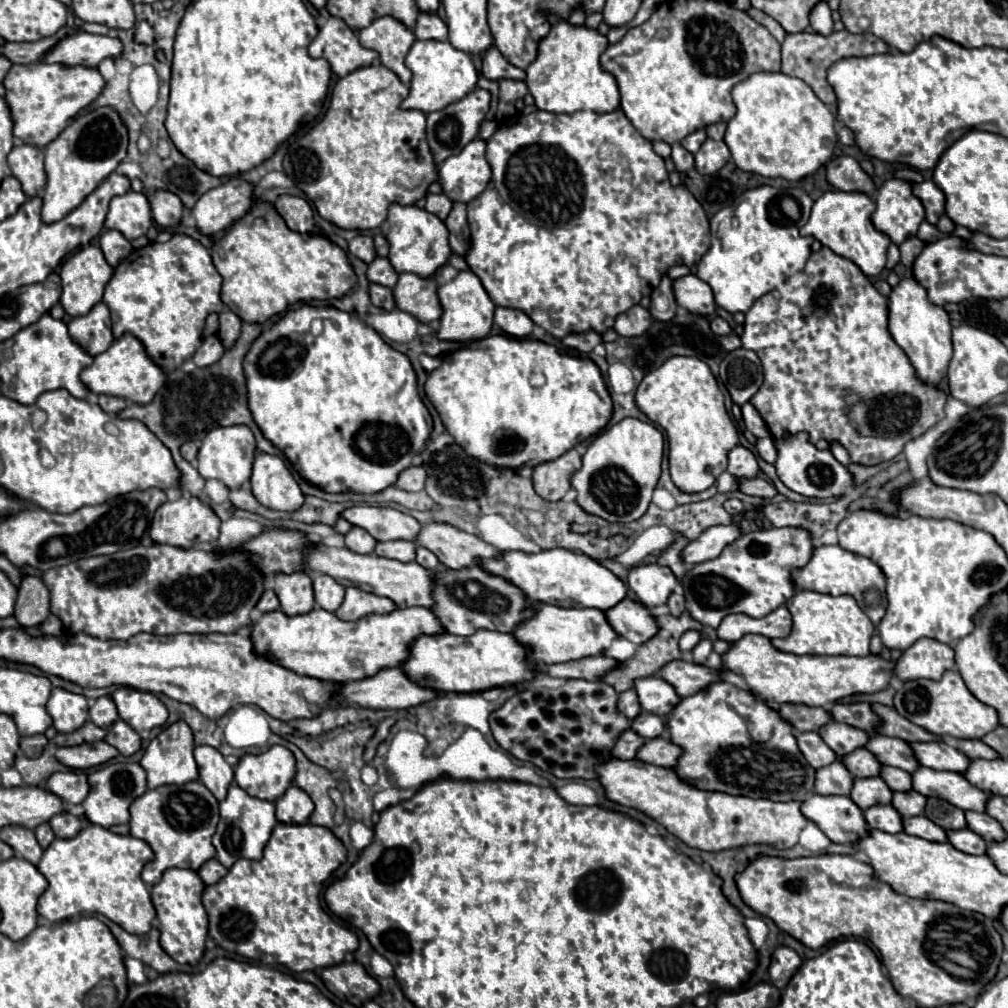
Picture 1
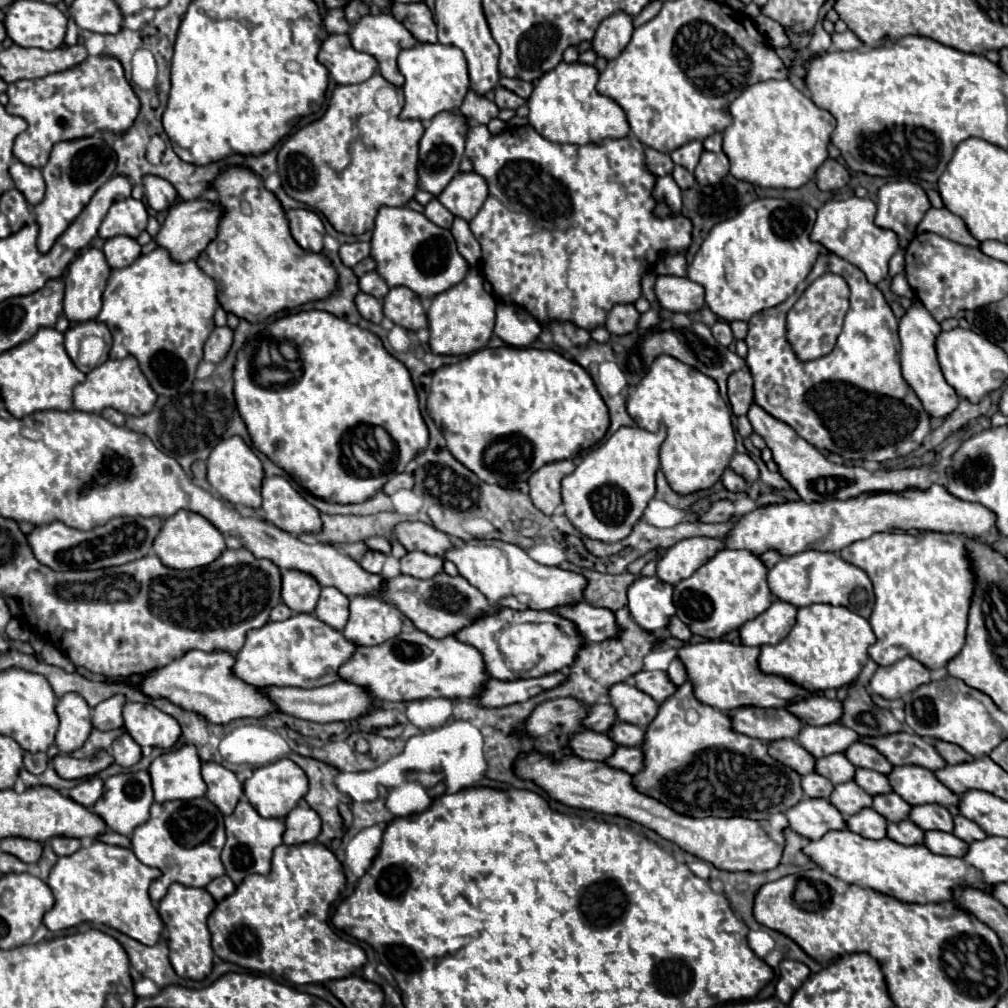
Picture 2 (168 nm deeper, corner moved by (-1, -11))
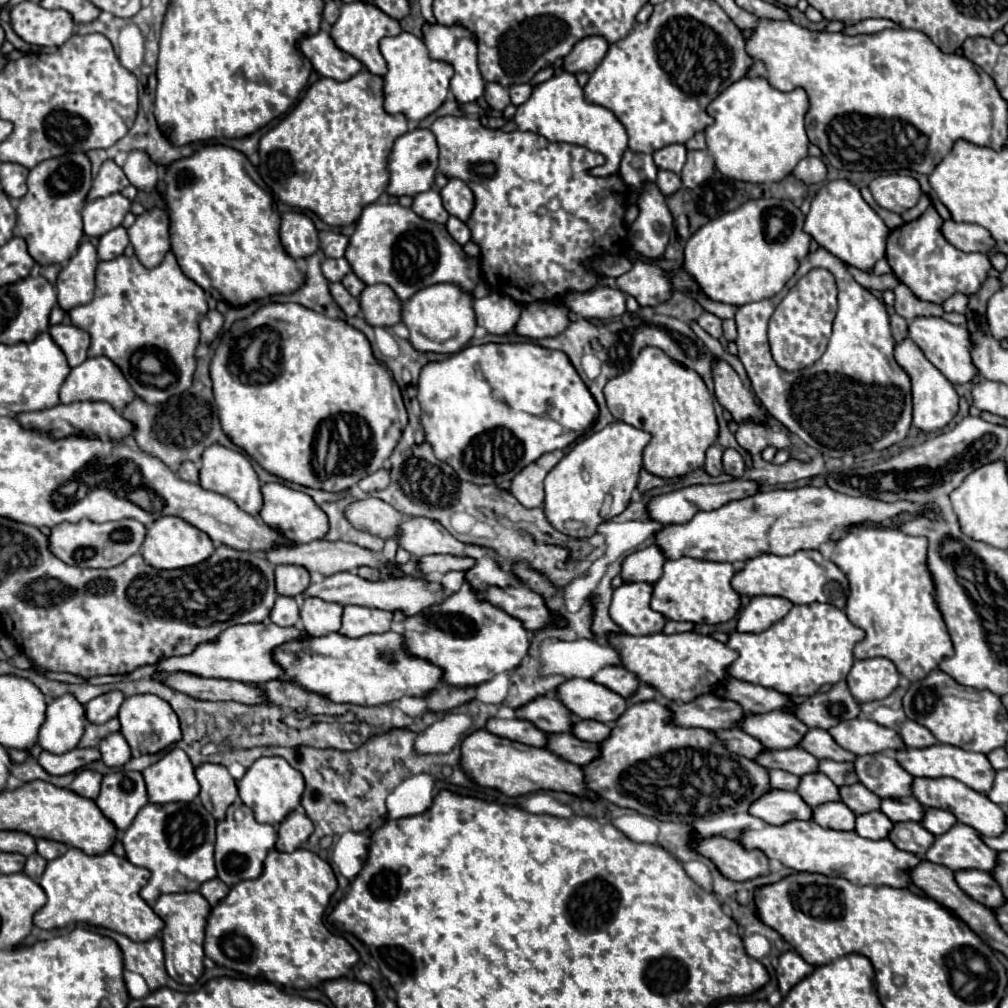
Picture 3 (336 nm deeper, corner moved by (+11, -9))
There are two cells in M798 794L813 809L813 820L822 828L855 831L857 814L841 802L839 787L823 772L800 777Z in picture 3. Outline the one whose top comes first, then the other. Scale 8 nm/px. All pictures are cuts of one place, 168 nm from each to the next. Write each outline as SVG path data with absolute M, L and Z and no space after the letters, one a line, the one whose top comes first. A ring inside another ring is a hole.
M823 772L800 777L798 794L812 809L827 802L841 801L839 787Z
M827 802L813 808L813 820L822 828L855 831L857 814L852 812L844 802Z

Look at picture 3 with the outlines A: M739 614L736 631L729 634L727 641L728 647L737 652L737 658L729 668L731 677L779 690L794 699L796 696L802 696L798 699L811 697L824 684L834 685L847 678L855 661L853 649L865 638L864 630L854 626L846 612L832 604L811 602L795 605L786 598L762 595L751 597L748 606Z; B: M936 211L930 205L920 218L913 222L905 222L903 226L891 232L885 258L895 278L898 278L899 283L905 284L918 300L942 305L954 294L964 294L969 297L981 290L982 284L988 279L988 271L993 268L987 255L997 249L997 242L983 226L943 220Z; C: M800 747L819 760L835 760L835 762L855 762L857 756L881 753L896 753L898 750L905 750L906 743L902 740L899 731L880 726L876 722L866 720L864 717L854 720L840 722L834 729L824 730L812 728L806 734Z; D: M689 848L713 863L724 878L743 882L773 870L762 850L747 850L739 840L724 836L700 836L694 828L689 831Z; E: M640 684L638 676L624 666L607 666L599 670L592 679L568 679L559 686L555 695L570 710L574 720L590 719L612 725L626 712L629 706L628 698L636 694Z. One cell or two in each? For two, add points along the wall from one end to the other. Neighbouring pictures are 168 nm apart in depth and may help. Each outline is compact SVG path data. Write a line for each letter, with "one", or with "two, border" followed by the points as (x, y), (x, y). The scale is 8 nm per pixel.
A: two, border (795, 605), (780, 619), (759, 633), (736, 631)
B: two, border (943, 220), (939, 225), (939, 231), (950, 243), (963, 251), (979, 251), (986, 255)
C: two, border (828, 730), (831, 737), (837, 743), (856, 756)
D: one
E: two, border (590, 679), (602, 683), (627, 699)

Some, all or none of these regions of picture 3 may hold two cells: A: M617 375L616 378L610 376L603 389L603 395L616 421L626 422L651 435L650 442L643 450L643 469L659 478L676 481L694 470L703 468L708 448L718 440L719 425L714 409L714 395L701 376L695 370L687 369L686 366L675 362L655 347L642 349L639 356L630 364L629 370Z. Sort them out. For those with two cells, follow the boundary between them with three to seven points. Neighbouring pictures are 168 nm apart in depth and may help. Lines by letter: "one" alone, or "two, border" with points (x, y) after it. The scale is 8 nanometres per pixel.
A: one

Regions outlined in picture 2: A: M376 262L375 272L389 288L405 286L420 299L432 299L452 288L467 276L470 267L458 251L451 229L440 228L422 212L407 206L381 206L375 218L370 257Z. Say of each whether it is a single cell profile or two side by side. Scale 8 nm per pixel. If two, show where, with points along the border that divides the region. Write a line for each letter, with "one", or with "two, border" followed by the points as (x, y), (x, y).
A: one

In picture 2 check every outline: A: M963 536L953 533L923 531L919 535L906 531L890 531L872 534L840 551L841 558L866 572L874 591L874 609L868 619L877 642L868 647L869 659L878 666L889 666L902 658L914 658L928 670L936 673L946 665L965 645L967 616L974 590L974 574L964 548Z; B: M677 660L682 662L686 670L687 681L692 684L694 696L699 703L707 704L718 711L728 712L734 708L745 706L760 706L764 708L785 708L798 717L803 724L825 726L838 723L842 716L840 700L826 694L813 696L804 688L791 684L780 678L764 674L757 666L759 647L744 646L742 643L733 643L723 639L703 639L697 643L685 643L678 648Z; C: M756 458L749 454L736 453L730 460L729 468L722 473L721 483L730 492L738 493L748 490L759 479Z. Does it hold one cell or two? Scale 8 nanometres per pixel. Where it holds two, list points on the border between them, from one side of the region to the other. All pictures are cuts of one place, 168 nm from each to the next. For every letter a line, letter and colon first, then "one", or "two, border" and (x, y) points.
A: one
B: two, border (812, 694), (801, 699), (792, 700), (785, 707)
C: two, border (729, 468), (731, 467), (748, 485)

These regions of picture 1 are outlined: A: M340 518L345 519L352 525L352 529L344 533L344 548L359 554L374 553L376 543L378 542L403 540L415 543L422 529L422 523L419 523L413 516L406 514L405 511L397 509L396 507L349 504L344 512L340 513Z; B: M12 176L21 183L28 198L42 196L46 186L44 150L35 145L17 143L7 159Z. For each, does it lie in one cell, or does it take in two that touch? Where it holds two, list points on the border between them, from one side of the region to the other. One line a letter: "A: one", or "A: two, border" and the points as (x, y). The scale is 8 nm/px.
A: two, border (352, 526), (356, 525), (364, 528), (377, 542)
B: one

